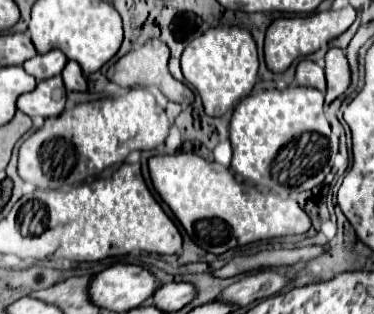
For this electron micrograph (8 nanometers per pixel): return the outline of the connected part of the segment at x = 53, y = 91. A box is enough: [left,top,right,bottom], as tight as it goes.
[17,75,65,117]

